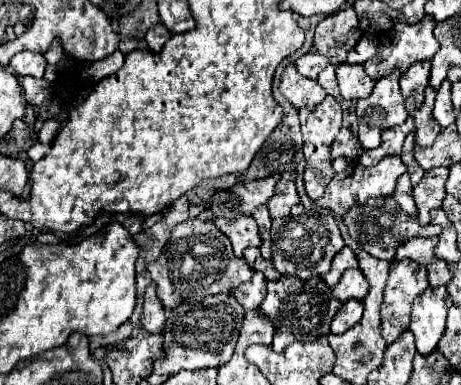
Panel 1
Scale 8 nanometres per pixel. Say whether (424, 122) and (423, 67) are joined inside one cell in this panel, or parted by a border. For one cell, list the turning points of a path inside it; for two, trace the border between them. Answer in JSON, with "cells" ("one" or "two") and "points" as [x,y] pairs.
{"cells":"two","points":[[407,100],[409,98],[412,98],[416,102],[416,105],[421,105],[422,101],[424,100],[425,88],[429,85]]}

